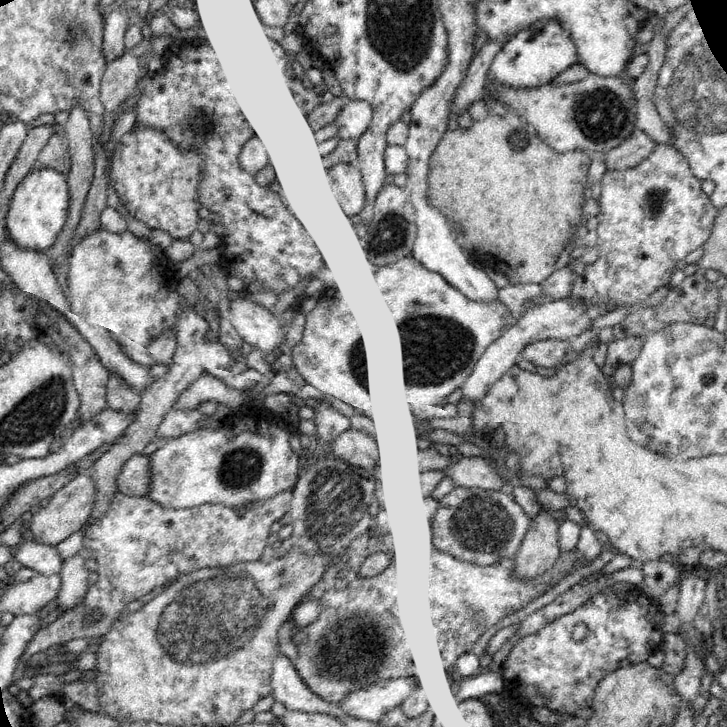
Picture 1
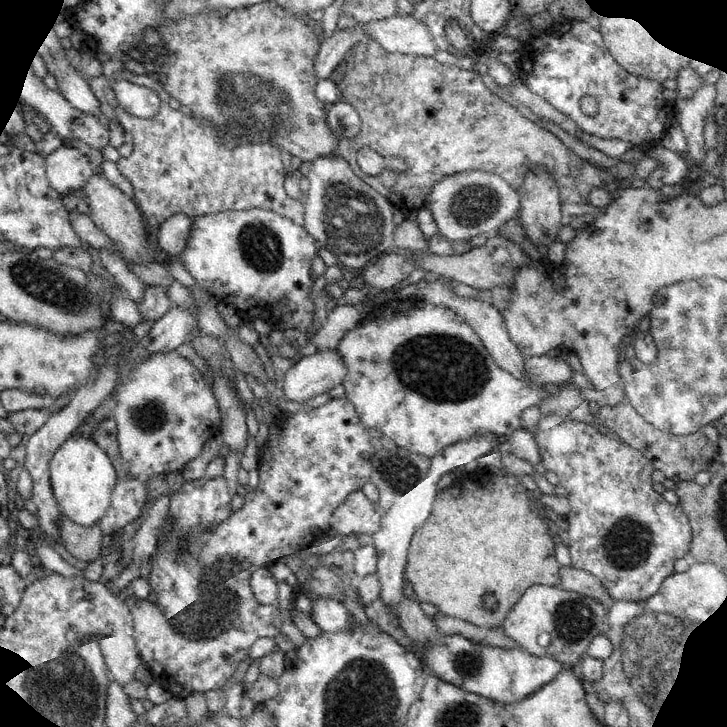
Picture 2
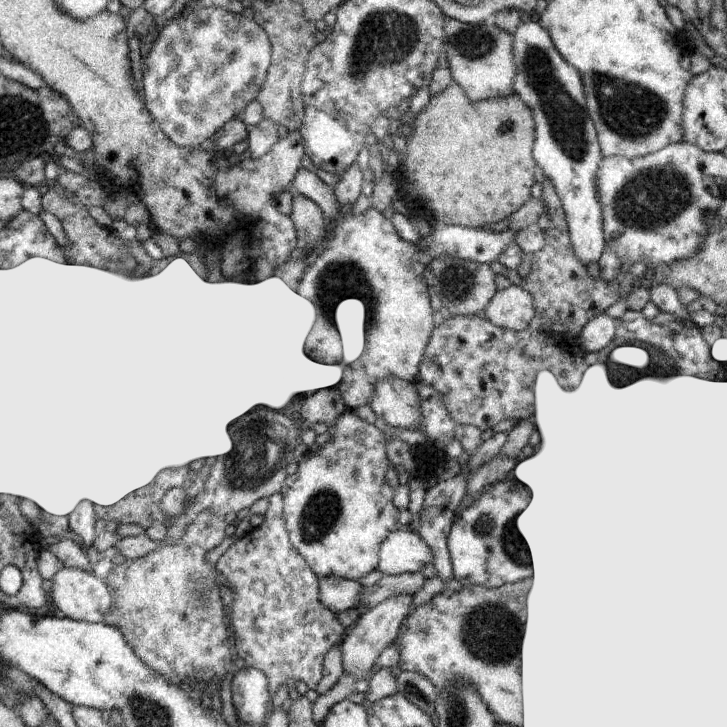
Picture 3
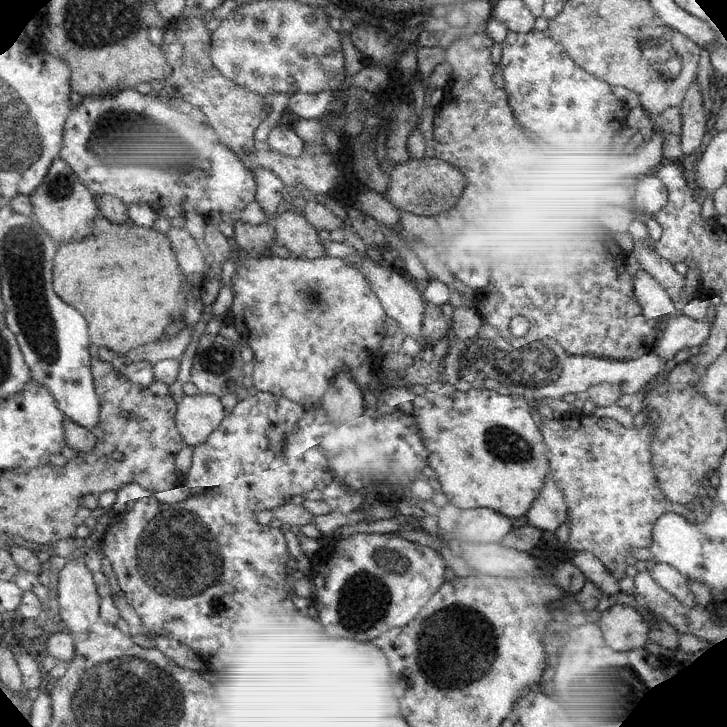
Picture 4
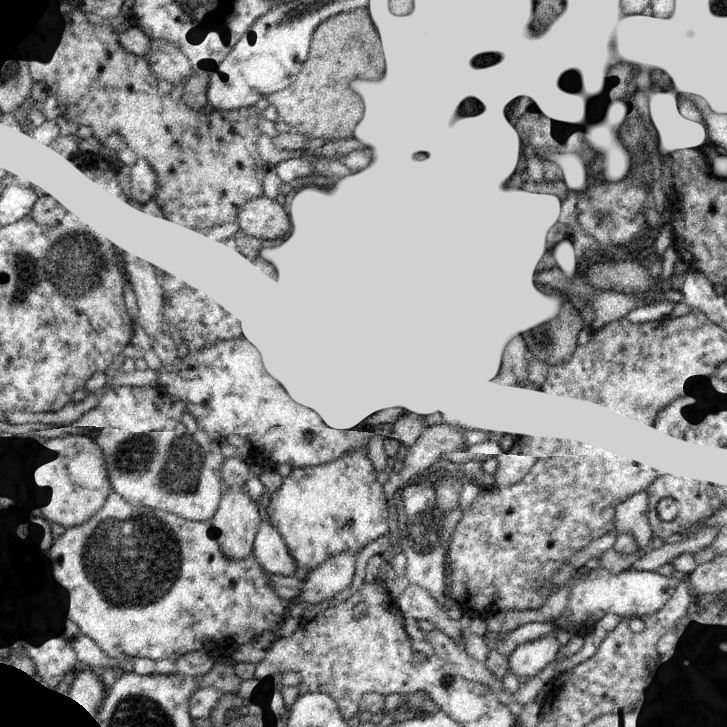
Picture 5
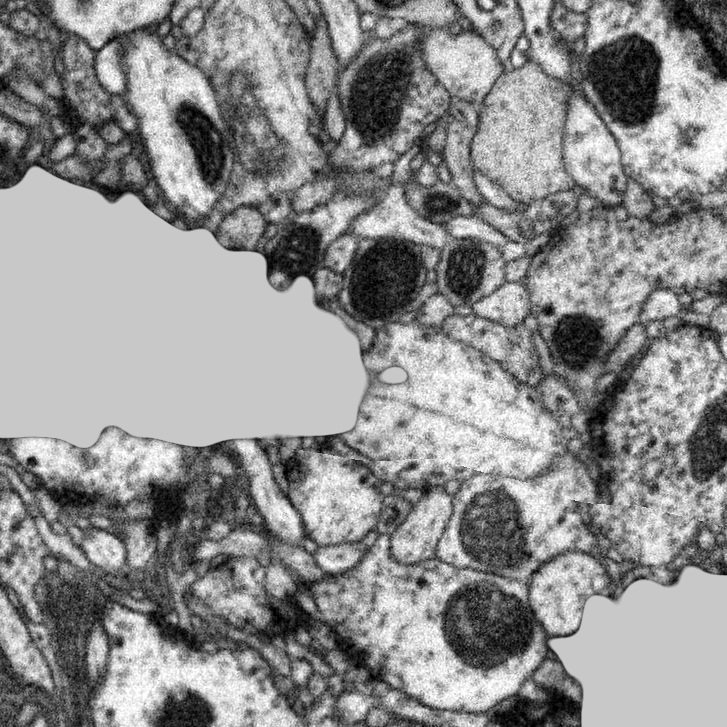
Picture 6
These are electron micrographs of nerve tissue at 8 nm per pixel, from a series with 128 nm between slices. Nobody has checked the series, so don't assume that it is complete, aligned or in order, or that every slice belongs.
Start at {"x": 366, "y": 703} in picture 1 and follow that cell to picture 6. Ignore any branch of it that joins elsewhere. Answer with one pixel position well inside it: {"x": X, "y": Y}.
{"x": 104, "y": 550}

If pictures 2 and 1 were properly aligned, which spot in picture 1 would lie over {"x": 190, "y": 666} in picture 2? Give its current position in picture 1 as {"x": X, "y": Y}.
{"x": 192, "y": 62}

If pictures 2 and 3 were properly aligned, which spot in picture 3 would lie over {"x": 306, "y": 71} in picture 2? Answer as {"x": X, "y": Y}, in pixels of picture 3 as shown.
{"x": 144, "y": 559}

